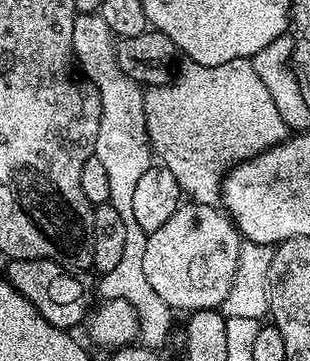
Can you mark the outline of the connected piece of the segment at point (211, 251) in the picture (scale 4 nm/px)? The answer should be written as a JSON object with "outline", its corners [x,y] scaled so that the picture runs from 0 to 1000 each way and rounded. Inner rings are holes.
{"outline":[[[587,560],[584,571],[552,590],[552,604],[535,612],[500,645],[471,651],[474,690],[461,690],[461,759],[474,781],[542,850],[561,864],[619,867],[661,853],[710,853],[713,839],[745,803],[745,784],[758,778],[758,756],[771,734],[771,690],[781,665],[752,609],[710,571],[684,562]]]}

